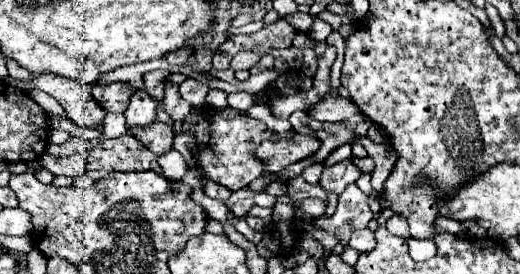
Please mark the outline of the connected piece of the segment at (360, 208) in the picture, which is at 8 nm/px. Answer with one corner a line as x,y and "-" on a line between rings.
355,183
348,184
338,196
338,208
332,216
318,216
312,220
312,224
332,236
338,238
342,246
348,246
348,240
352,232
362,230
368,226
368,222
374,218
370,206
368,206
368,196
356,186

